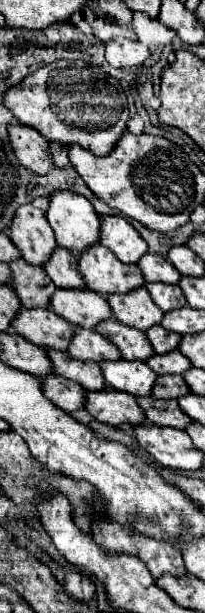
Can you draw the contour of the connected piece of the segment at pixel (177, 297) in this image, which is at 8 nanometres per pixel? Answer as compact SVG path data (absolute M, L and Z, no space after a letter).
M146 283L146 289L152 295L152 301L166 313L172 309L180 309L186 305L184 293L178 285L166 285L166 283Z

